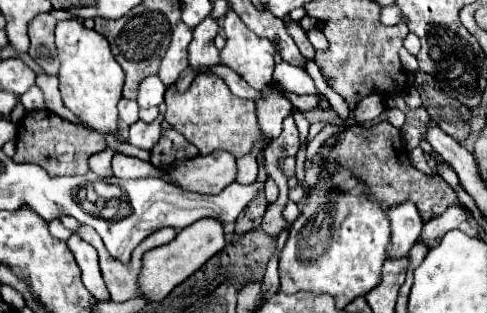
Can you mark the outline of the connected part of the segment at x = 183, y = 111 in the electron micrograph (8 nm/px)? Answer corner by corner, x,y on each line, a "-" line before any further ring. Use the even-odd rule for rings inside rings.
198,75
190,89
176,93
174,85
166,91
166,113
164,119
180,131
192,145
198,147
202,155
208,155
216,149
230,151
236,157
246,155
260,139
260,125
256,117
256,103
240,99
230,93
228,85
218,75

